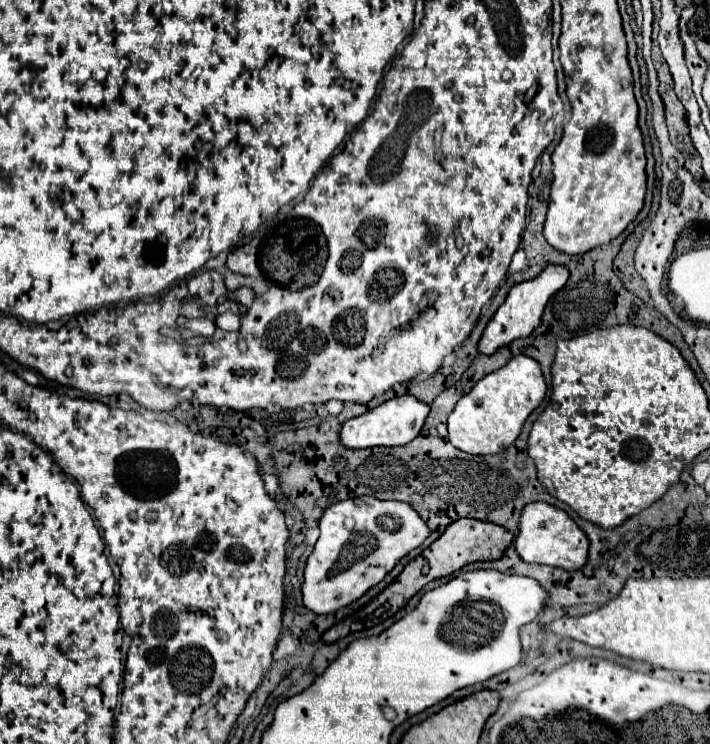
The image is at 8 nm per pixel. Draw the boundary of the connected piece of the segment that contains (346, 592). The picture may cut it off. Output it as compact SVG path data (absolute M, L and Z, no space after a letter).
M375 497L345 499L325 509L319 521L321 535L305 565L301 585L303 603L309 611L335 613L359 599L369 587L377 585L395 563L429 537L429 527L403 501L379 501Z

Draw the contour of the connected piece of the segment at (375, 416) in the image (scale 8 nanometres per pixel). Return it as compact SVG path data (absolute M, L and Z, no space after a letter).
M413 395L393 397L393 399L385 401L385 403L381 403L379 407L363 413L359 417L349 419L343 425L339 437L341 437L341 443L347 449L369 449L369 447L375 447L375 445L383 445L383 447L407 445L409 441L413 441L419 435L427 413L429 413L429 405L415 399Z

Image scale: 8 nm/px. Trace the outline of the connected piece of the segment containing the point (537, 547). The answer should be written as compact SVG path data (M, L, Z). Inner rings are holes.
M529 503L519 517L519 533L513 541L517 555L527 563L539 563L549 567L561 567L565 571L577 571L585 565L589 541L577 523L563 511L549 503Z

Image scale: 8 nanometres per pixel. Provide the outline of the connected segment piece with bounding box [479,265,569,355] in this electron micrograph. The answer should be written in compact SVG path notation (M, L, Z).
M547 265L541 275L537 275L535 279L529 279L529 281L523 281L519 285L515 285L505 303L495 311L493 319L487 323L481 339L479 339L479 353L483 355L493 355L499 347L505 347L509 345L511 341L515 339L523 339L523 337L529 337L533 333L533 329L541 323L541 313L543 313L543 307L547 305L549 297L561 289L565 285L569 277L569 271L561 265Z

